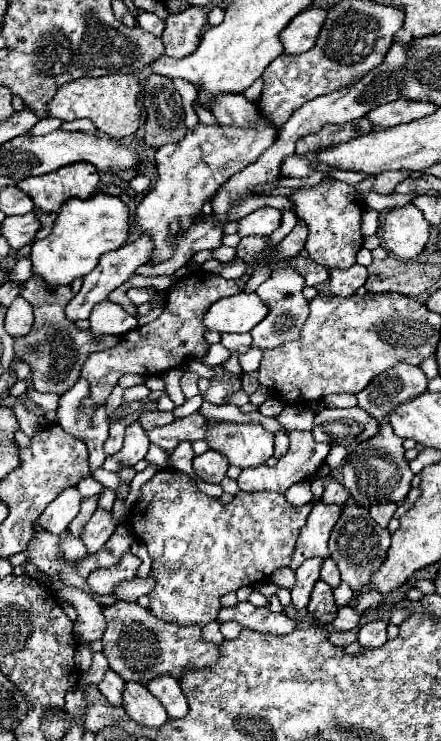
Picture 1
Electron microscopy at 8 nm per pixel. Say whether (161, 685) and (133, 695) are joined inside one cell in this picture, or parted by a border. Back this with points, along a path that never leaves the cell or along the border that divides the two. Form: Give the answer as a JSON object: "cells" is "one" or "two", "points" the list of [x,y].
{"cells":"two","points":[[146,685],[152,696],[155,696],[162,703],[169,718]]}

